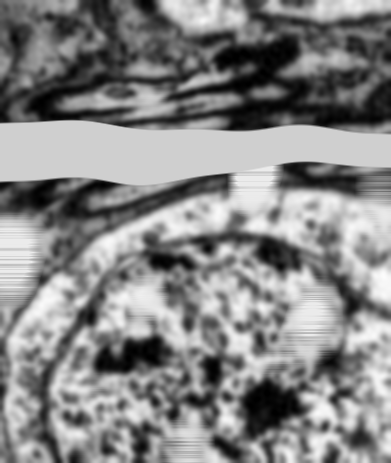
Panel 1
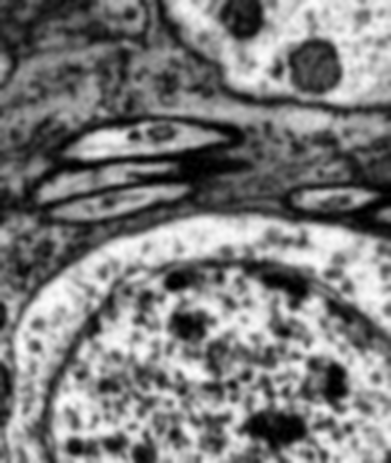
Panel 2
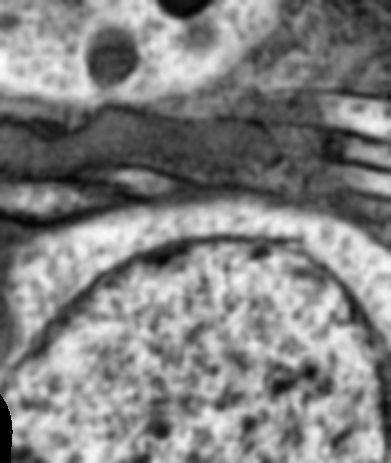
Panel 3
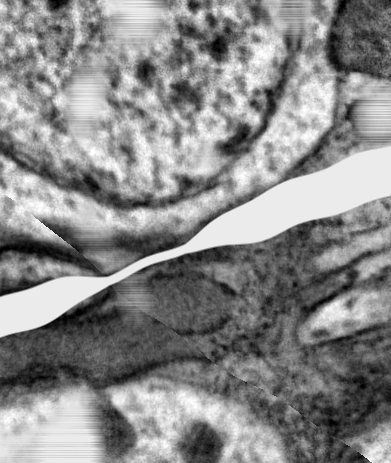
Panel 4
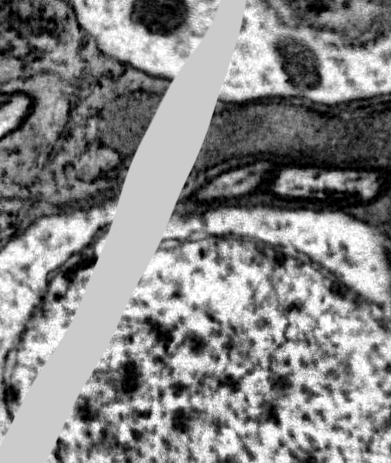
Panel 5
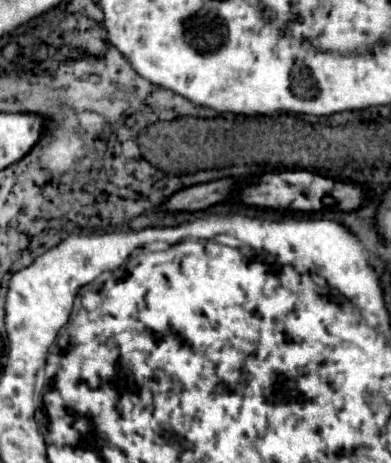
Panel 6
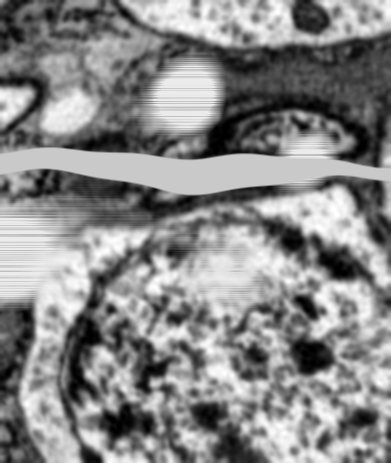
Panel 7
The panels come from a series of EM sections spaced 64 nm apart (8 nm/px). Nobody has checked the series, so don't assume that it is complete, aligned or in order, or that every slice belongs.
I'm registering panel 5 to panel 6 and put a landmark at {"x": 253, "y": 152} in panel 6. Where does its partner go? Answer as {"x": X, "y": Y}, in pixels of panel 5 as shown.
{"x": 253, "y": 146}

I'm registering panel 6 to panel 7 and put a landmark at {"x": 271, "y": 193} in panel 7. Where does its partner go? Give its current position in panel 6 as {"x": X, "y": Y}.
{"x": 258, "y": 225}

